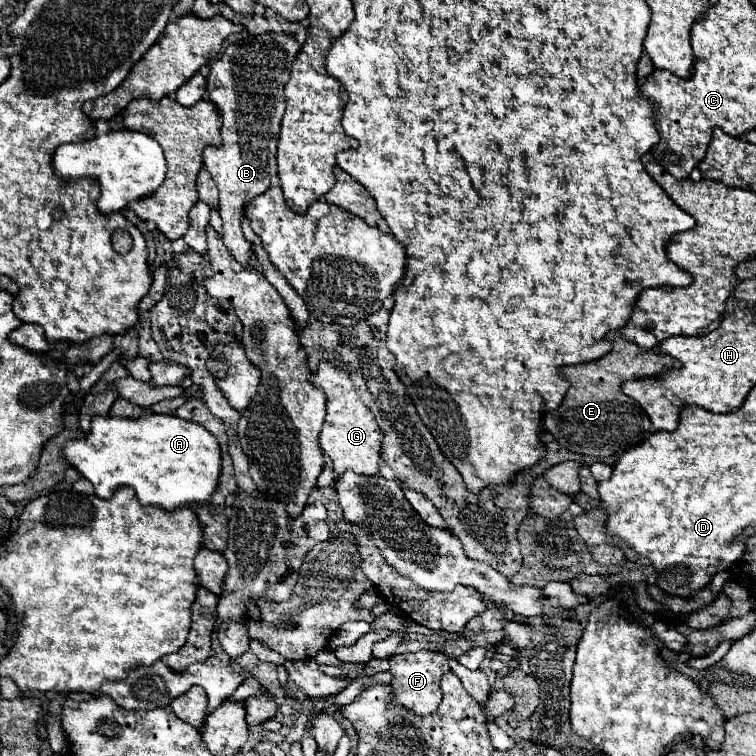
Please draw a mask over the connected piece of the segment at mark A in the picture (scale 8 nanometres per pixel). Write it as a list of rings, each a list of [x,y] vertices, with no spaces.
[[[148,414],[140,418],[100,416],[92,418],[92,428],[84,438],[68,442],[62,450],[64,460],[76,468],[92,486],[98,498],[110,498],[118,486],[132,486],[136,498],[144,506],[160,506],[164,510],[182,508],[182,504],[204,504],[216,490],[220,476],[220,446],[204,426],[180,420],[172,414]]]

